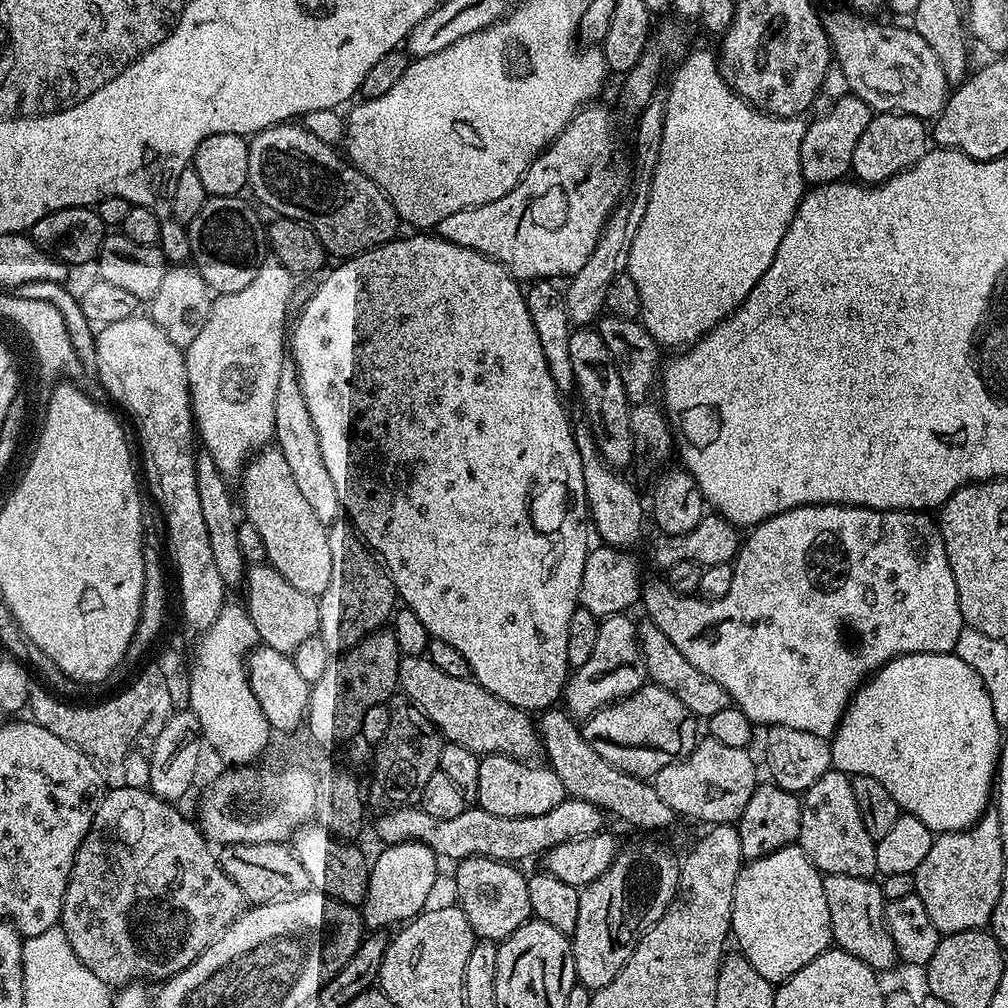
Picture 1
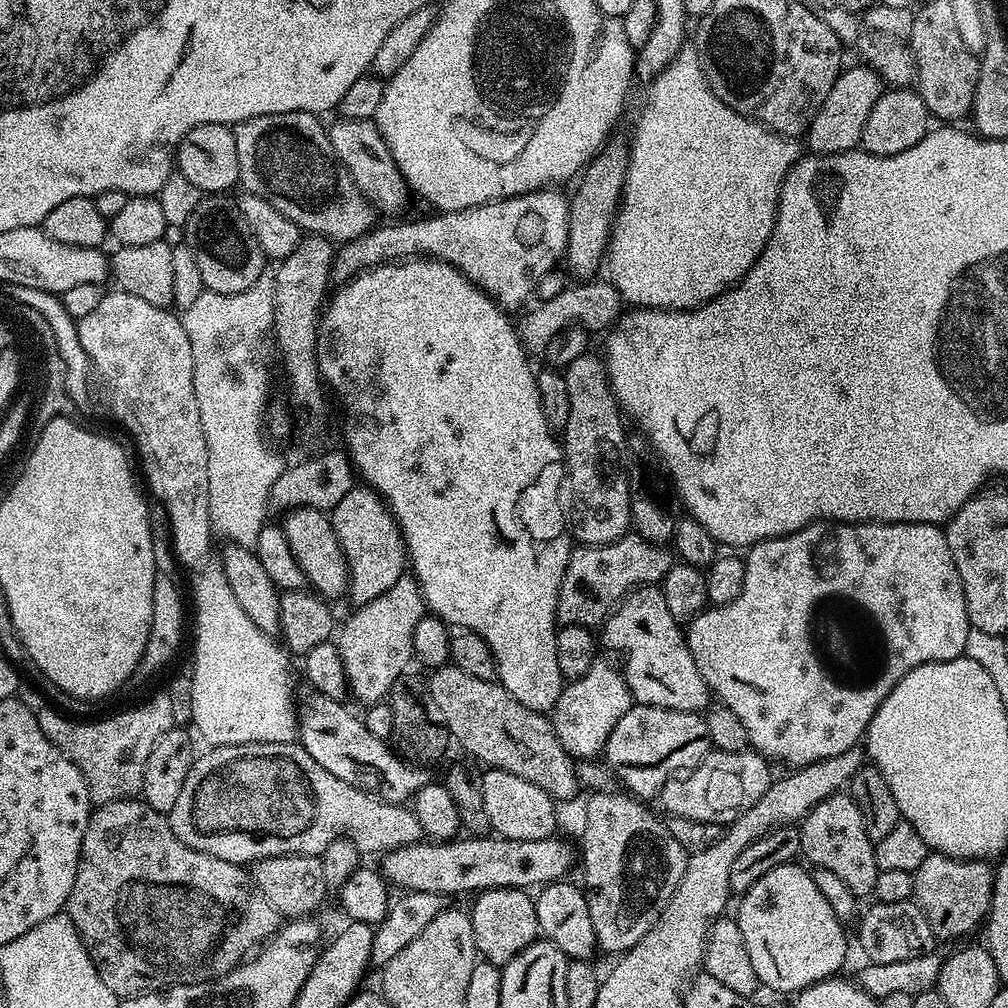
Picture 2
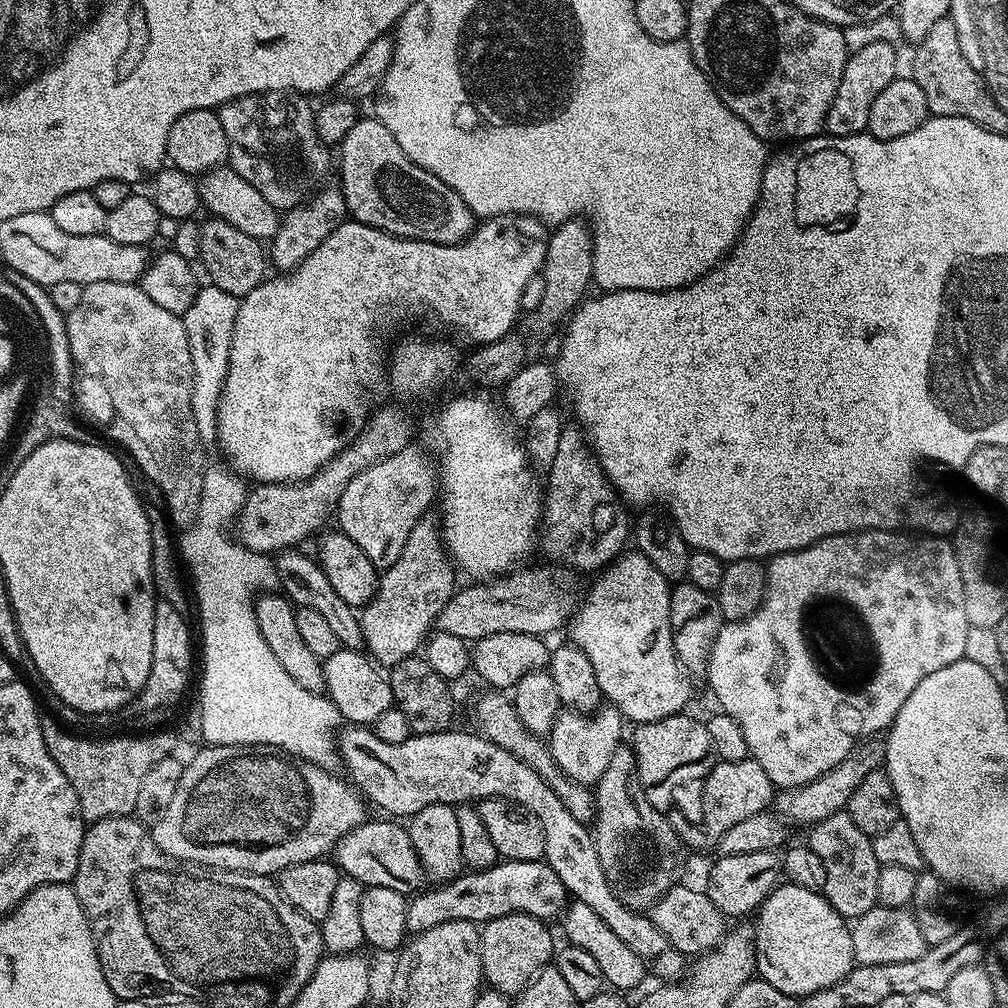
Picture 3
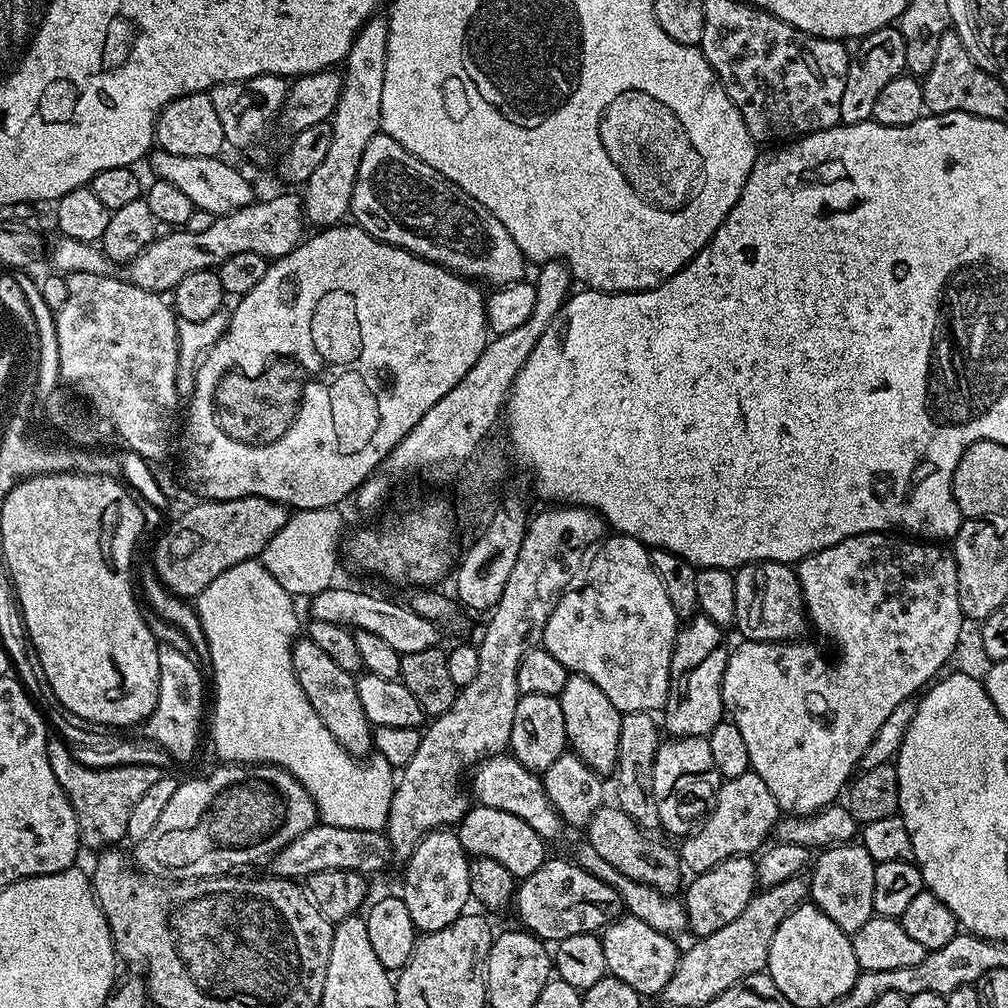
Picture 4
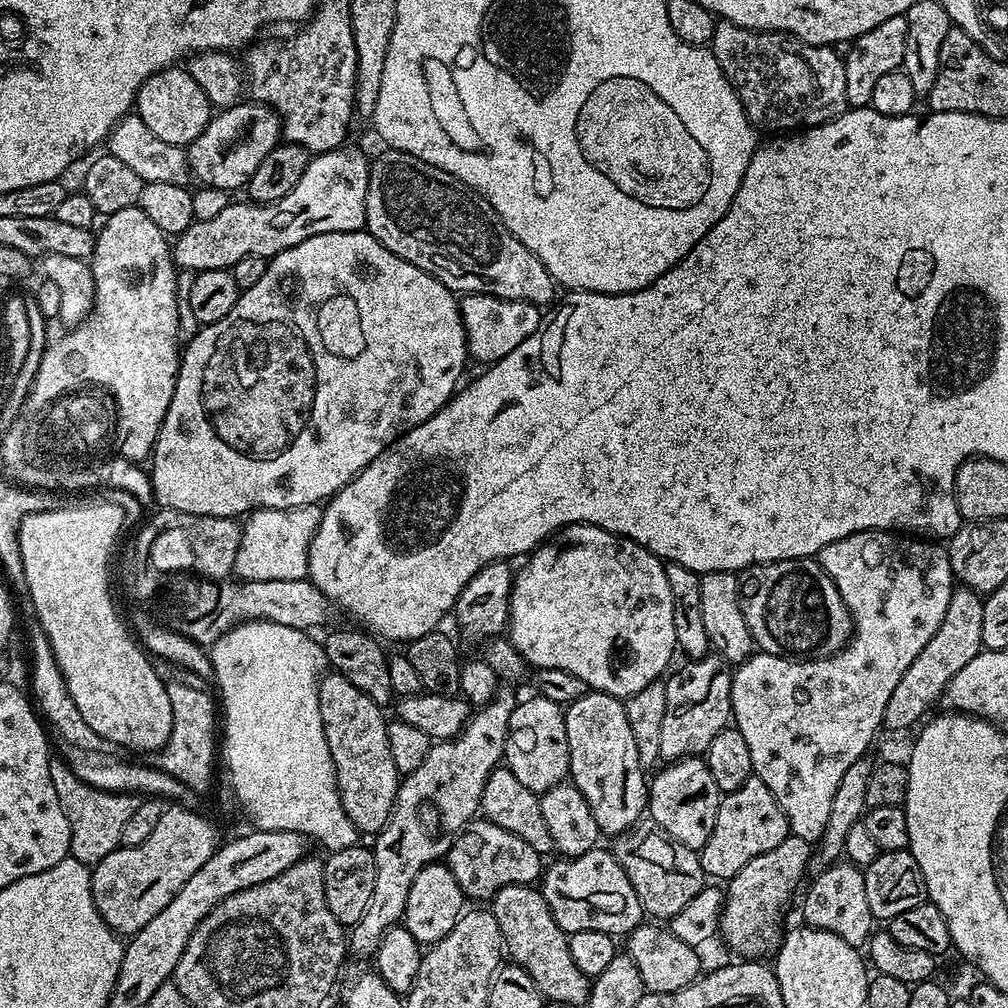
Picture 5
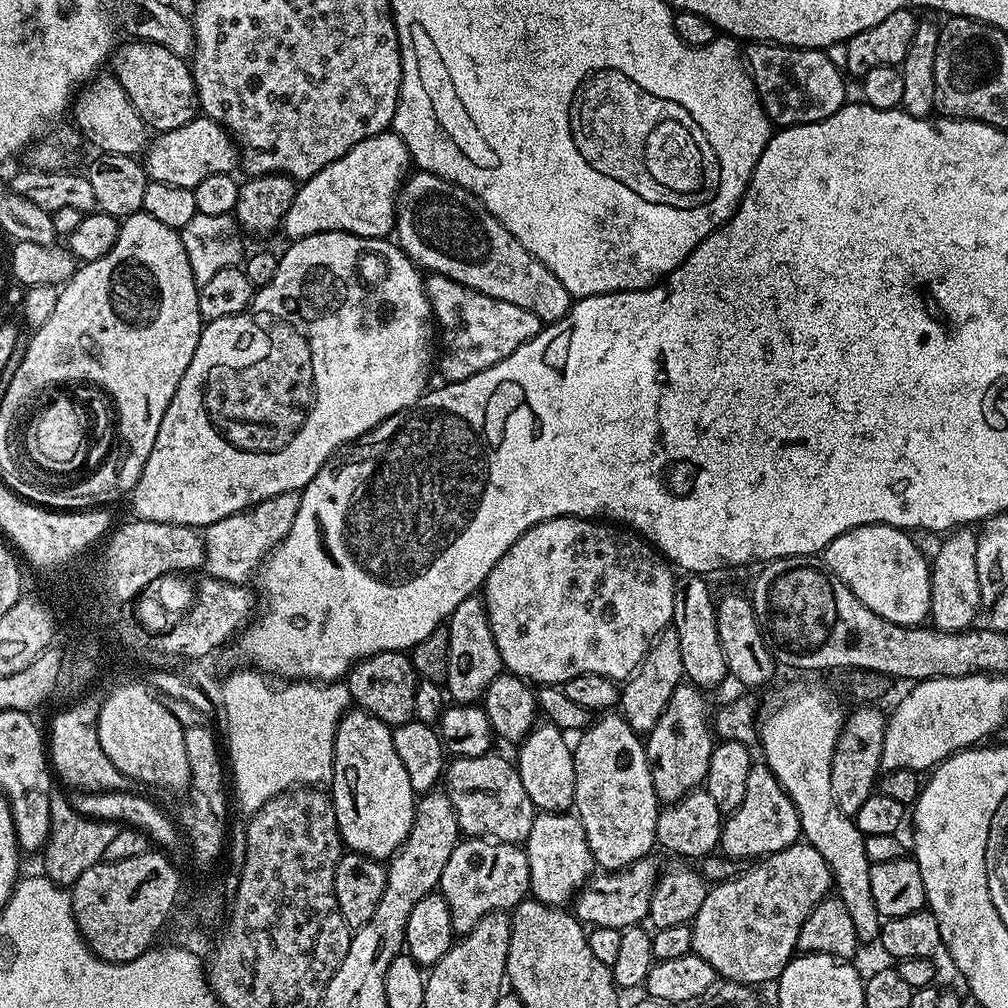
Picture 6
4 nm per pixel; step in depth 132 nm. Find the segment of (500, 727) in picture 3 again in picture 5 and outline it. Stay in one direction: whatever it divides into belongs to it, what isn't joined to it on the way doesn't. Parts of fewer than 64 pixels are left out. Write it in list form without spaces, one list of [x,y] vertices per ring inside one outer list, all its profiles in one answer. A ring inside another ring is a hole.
[[[648,826],[645,832],[639,832],[632,834],[637,834],[637,836],[621,834],[615,837],[613,844],[616,845],[611,845],[610,851],[622,866],[622,870],[626,870],[626,878],[630,878],[630,886],[634,886],[634,894],[638,894],[638,902],[644,907],[645,913],[649,917],[657,916],[657,918],[652,917],[657,921],[667,922],[674,914],[678,914],[678,910],[682,910],[682,906],[689,904],[690,898],[694,898],[694,894],[698,894],[706,887],[702,862],[697,849],[682,846],[682,842],[670,838],[670,834],[661,832],[655,826]]]

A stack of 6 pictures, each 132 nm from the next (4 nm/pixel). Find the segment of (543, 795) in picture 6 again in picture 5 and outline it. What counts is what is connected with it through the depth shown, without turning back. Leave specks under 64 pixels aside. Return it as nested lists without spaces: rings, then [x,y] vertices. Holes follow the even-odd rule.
[[[532,694],[529,700],[521,699],[508,719],[508,737],[504,747],[503,763],[512,771],[514,778],[518,778],[526,790],[543,794],[569,779],[569,762],[564,708],[539,694]]]

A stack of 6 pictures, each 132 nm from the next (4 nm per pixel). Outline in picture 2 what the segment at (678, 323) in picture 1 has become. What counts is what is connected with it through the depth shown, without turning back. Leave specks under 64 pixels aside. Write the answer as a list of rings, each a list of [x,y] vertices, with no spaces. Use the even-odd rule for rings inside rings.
[[[686,42],[680,47],[680,53],[656,75],[651,81],[652,112],[644,116],[644,121],[636,128],[636,137],[630,140],[628,150],[628,169],[624,194],[620,198],[619,209],[612,222],[612,237],[608,240],[606,253],[606,272],[610,282],[620,292],[621,301],[630,303],[636,308],[667,308],[673,312],[682,312],[690,308],[697,308],[699,304],[707,304],[709,300],[727,292],[754,266],[758,254],[766,246],[770,234],[776,225],[776,207],[780,204],[780,191],[786,174],[794,167],[798,159],[796,152],[797,141],[769,132],[762,124],[757,124],[746,116],[740,116],[722,98],[714,94],[708,84],[706,74],[702,70],[702,62],[698,58],[695,47]]]

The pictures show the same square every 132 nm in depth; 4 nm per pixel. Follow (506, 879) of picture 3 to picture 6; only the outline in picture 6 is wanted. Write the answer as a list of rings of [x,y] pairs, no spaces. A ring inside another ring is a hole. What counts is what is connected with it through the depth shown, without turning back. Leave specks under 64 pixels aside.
[[[652,858],[634,862],[616,872],[593,875],[574,897],[574,915],[581,924],[592,928],[635,928],[647,917],[648,903],[654,894],[658,867]]]

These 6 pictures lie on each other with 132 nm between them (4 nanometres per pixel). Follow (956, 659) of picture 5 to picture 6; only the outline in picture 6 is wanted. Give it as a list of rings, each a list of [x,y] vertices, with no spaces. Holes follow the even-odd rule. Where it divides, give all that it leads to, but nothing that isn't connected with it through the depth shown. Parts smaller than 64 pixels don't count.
[[[964,526],[953,530],[943,537],[940,549],[936,552],[936,560],[931,561],[932,569],[932,611],[930,620],[942,632],[966,632],[977,623],[976,615],[982,611],[978,592],[978,542],[977,533],[971,527]]]

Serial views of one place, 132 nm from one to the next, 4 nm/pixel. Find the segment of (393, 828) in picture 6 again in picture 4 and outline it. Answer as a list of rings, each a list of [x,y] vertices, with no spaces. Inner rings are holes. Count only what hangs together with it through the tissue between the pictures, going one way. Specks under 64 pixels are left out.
[[[307,638],[297,639],[292,646],[292,665],[294,678],[298,678],[298,686],[302,686],[302,694],[314,706],[314,714],[322,718],[322,726],[334,734],[334,738],[346,751],[357,758],[364,758],[373,751],[372,733],[374,726],[366,718],[366,710],[362,706],[362,698],[358,698],[356,689],[357,677],[353,673],[342,670],[334,658],[328,657],[314,642]]]

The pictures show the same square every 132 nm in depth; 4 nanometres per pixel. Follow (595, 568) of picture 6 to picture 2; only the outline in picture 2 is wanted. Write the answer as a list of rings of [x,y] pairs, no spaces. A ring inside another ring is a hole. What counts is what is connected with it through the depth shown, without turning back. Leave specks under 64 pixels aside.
[[[645,586],[628,593],[602,625],[602,644],[624,659],[622,671],[635,703],[670,710],[703,713],[710,704],[710,689],[694,662],[681,625],[666,607],[659,587]]]

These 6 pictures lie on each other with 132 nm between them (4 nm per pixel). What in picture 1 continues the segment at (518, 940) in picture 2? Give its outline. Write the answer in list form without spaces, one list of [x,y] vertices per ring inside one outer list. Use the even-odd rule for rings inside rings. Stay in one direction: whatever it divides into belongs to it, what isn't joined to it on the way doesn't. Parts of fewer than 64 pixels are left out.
[[[471,856],[469,860],[459,861],[456,868],[456,896],[458,907],[464,911],[466,918],[470,922],[472,931],[476,933],[481,940],[495,940],[497,942],[504,940],[518,926],[522,926],[532,916],[532,907],[530,906],[530,890],[528,889],[528,876],[520,873],[515,863],[505,862],[503,860],[491,860],[485,856]]]

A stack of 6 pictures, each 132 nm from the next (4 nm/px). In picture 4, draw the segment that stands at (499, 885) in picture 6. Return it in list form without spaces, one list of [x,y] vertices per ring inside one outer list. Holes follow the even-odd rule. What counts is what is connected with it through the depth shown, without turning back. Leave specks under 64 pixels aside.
[[[485,804],[469,807],[467,814],[460,819],[458,835],[469,857],[494,858],[517,878],[534,874],[534,870],[538,870],[538,866],[542,866],[546,859],[546,841],[538,835],[534,826],[526,826],[522,818],[506,810],[494,810]]]

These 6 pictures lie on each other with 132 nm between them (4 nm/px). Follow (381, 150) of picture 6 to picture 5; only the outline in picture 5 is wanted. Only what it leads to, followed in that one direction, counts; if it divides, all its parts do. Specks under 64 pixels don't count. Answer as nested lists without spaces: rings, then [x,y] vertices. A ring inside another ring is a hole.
[[[341,146],[333,152],[313,155],[298,186],[294,186],[286,198],[278,198],[278,202],[229,202],[226,210],[220,211],[215,218],[193,220],[190,227],[175,237],[171,245],[177,269],[184,271],[185,268],[188,274],[219,268],[230,270],[234,262],[238,262],[238,258],[246,258],[246,254],[271,258],[318,234],[361,231],[366,224],[370,160],[358,149],[348,147]]]

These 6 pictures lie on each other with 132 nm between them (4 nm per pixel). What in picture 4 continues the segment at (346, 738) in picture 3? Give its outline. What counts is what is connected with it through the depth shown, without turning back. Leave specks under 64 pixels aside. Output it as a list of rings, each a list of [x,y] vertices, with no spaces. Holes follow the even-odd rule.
[[[497,754],[481,760],[471,773],[470,792],[476,804],[485,804],[494,810],[506,810],[522,818],[522,822],[526,822],[526,826],[534,826],[534,830],[546,842],[558,839],[566,831],[564,819],[556,813],[546,794],[543,779],[537,773],[526,770],[526,766],[522,766],[522,762],[510,754]]]

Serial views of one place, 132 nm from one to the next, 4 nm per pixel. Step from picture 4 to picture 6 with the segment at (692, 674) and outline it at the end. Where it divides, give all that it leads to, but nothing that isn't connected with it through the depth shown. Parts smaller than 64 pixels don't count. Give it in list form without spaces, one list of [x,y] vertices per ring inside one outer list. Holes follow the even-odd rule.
[[[681,682],[674,690],[662,718],[658,718],[658,726],[654,726],[654,730],[647,733],[644,753],[648,755],[650,778],[654,782],[654,794],[661,805],[675,804],[683,796],[688,796],[691,792],[697,791],[708,779],[710,754],[714,747],[714,728],[710,723],[708,700],[704,696],[707,695],[695,684]]]

